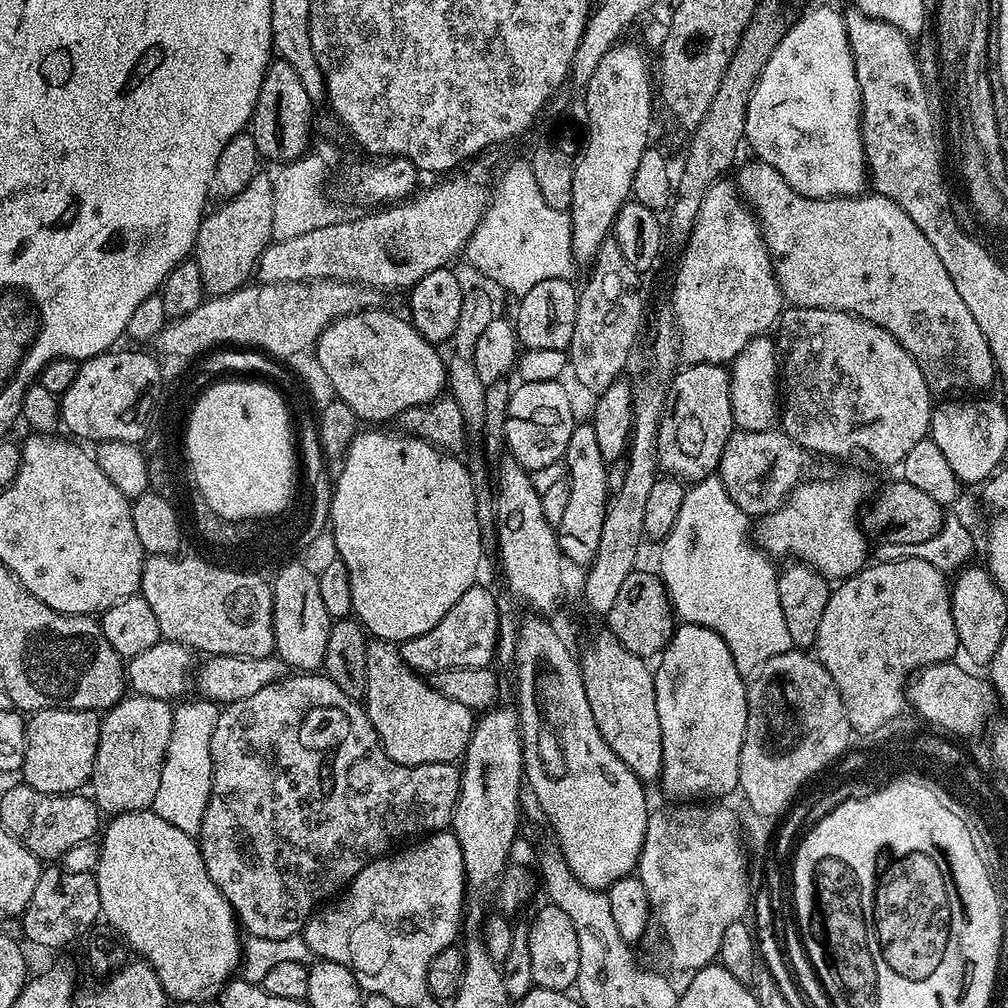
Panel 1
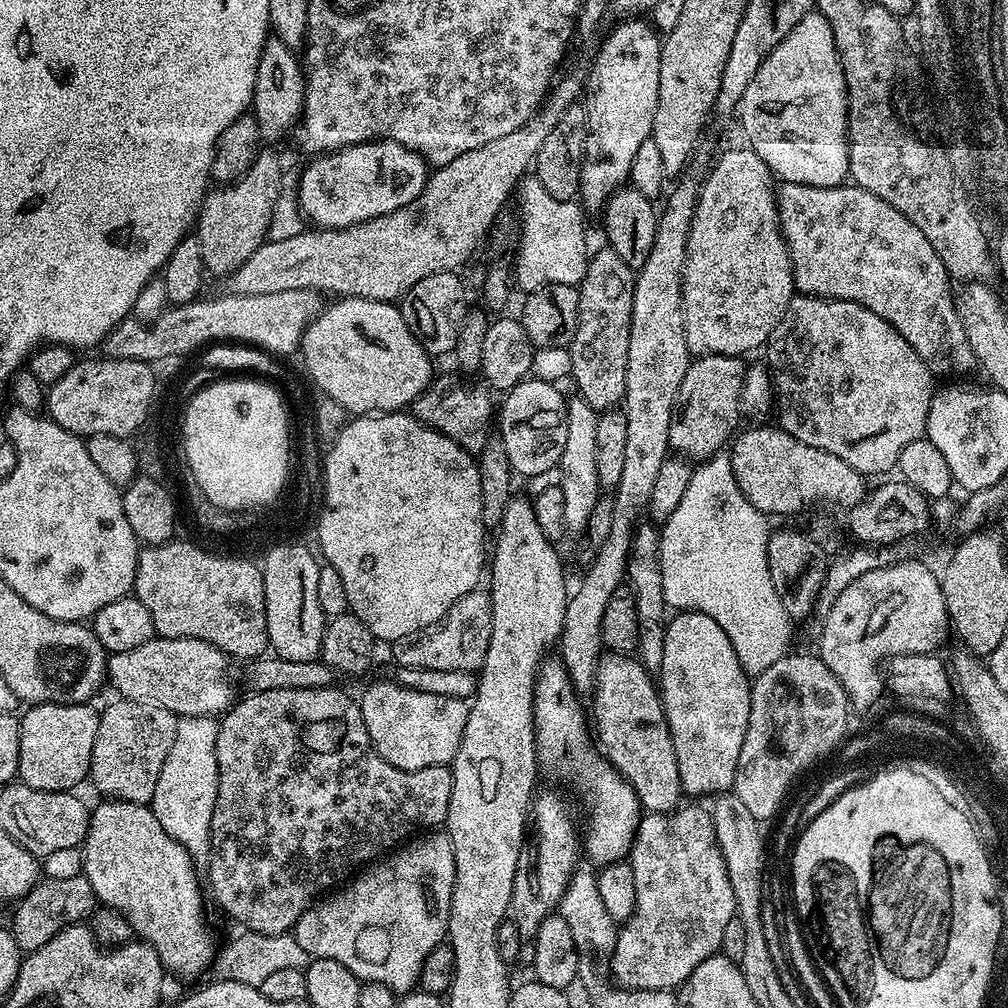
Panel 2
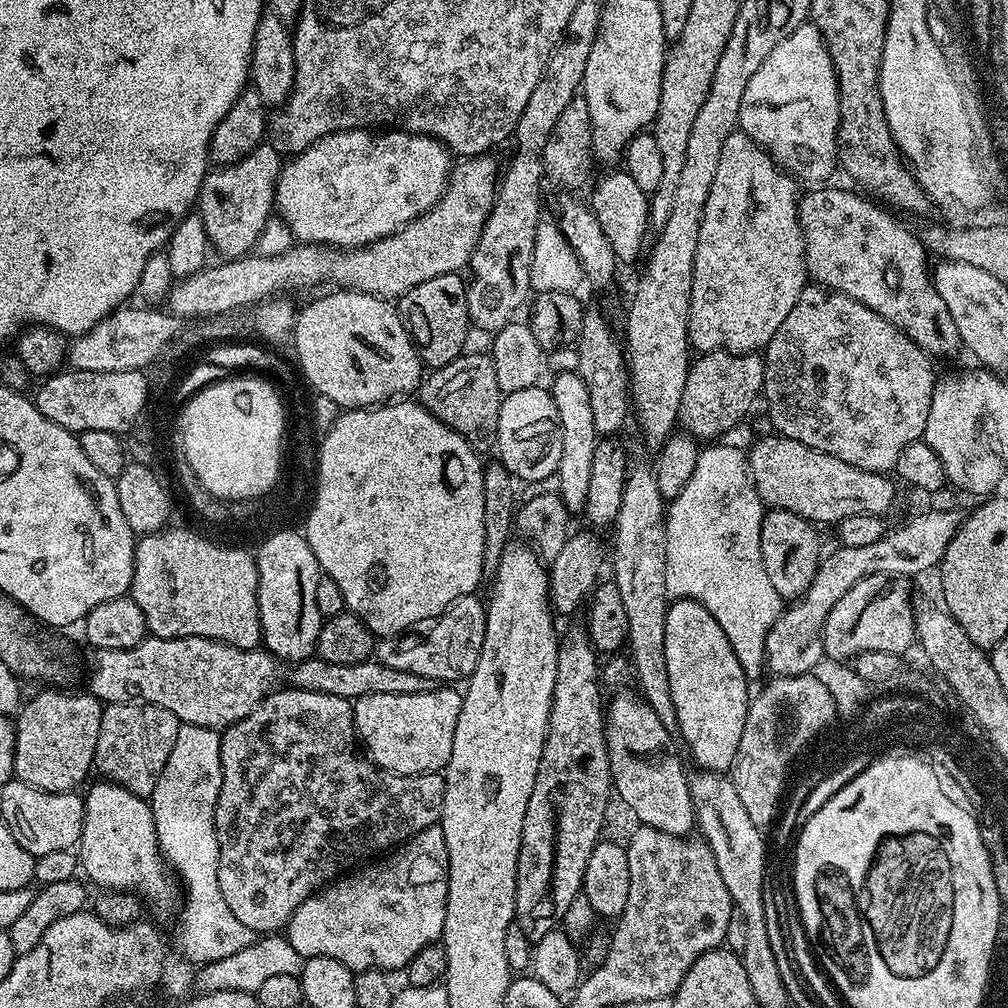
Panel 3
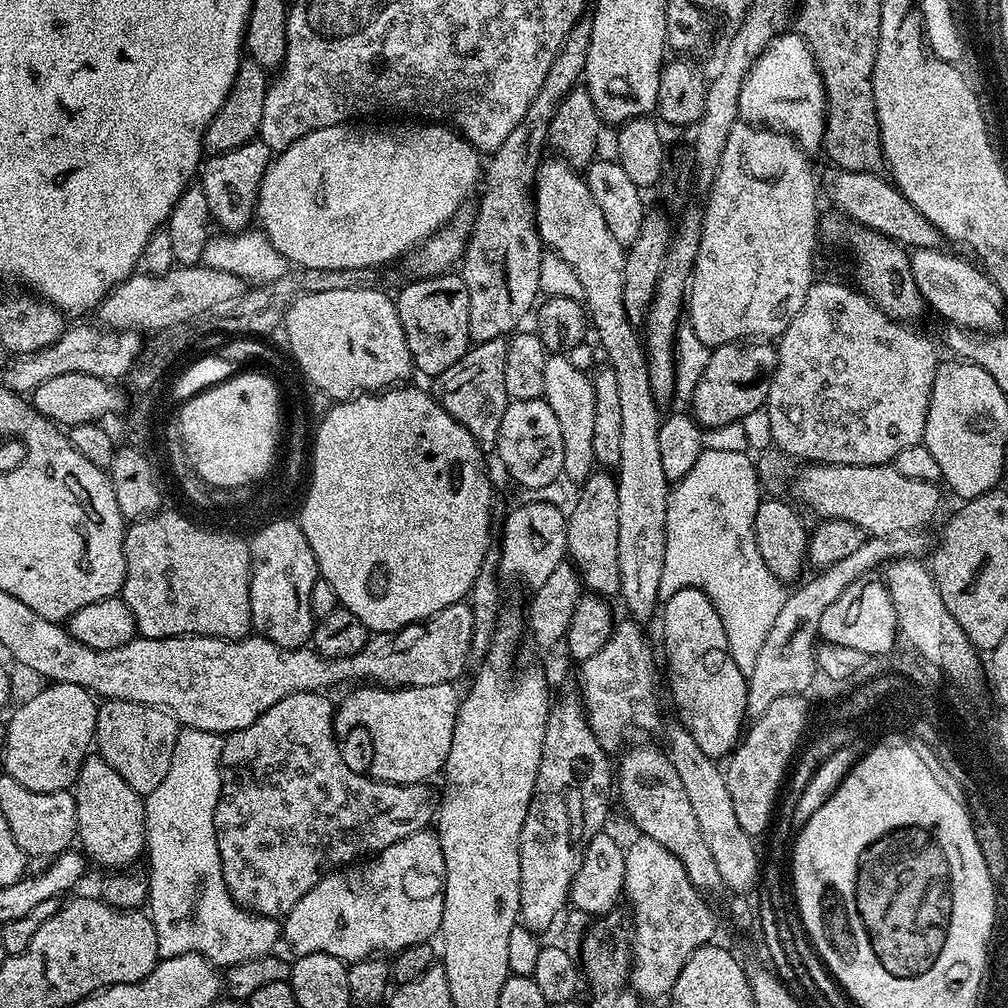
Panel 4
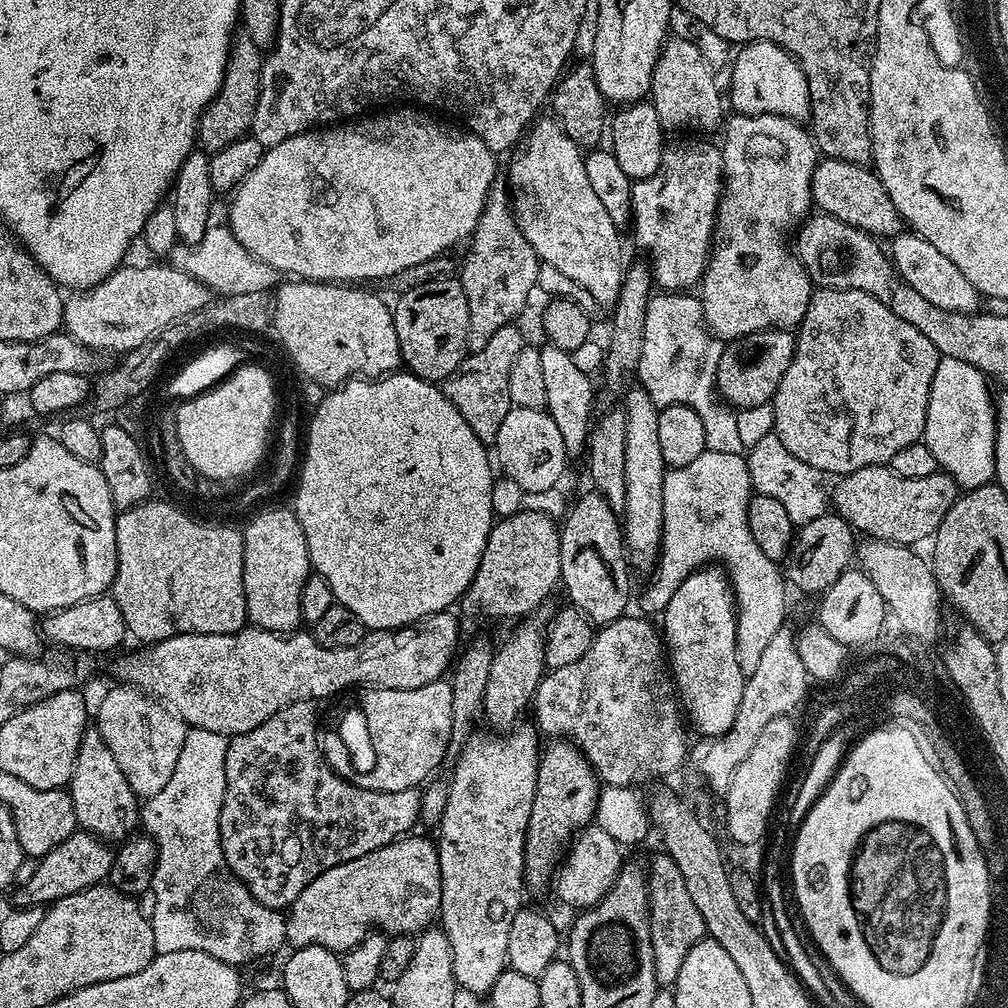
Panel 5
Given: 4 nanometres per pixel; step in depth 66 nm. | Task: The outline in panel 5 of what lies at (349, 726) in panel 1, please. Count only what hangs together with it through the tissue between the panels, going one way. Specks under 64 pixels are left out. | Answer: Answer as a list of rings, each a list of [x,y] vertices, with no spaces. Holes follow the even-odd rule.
[[[311,700],[287,704],[262,726],[231,737],[226,750],[226,794],[220,815],[222,854],[233,874],[267,908],[291,908],[318,874],[409,835],[420,820],[420,788],[379,792],[336,776],[326,762],[321,737],[316,737],[316,708]]]

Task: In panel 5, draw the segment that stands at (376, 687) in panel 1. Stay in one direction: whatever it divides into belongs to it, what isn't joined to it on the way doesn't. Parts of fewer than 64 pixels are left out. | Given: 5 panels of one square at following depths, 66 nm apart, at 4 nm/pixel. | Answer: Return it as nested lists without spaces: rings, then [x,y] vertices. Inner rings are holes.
[[[441,678],[421,688],[402,690],[400,693],[389,688],[368,688],[365,693],[360,706],[365,712],[372,743],[376,749],[376,766],[370,774],[361,777],[361,787],[379,792],[420,788],[432,776],[431,772],[446,760],[447,743],[450,742],[451,736],[451,683]]]

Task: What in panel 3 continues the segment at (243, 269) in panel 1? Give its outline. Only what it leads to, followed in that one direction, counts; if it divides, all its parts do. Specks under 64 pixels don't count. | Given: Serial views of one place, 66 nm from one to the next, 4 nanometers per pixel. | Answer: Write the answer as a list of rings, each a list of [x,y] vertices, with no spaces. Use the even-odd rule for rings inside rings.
[[[267,142],[260,144],[246,158],[233,164],[216,166],[205,176],[200,187],[198,215],[202,218],[204,229],[208,235],[209,245],[221,252],[224,258],[239,258],[249,255],[257,247],[257,240],[263,232],[269,217],[273,215],[276,202],[276,183],[280,177],[282,157],[274,146]]]

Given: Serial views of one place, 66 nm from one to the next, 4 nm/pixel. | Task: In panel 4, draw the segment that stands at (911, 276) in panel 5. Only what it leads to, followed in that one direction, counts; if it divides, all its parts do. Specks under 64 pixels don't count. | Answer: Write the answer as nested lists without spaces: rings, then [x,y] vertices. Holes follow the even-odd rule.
[[[915,249],[909,255],[910,270],[914,274],[914,282],[918,286],[918,290],[922,294],[925,305],[929,309],[932,308],[944,320],[949,320],[949,325],[963,328],[977,334],[992,334],[1001,327],[1000,324],[1004,320],[1004,308],[1006,301],[1002,298],[1002,294],[985,273],[977,267],[971,259],[963,260],[960,256],[951,256],[947,250],[936,249]]]

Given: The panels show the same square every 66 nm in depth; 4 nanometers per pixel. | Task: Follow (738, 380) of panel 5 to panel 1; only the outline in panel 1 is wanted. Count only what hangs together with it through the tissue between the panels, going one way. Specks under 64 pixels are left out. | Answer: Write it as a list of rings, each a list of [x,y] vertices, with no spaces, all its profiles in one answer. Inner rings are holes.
[[[690,364],[672,377],[658,422],[656,463],[661,473],[677,480],[705,480],[720,467],[722,450],[734,430],[732,377],[723,364]]]

